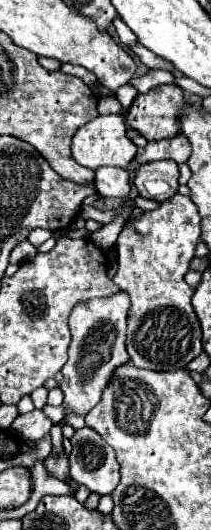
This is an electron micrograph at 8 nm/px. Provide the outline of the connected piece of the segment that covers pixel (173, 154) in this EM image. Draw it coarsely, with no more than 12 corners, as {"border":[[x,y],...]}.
{"border":[[185,136],[149,142],[137,162],[187,162],[191,146]]}

